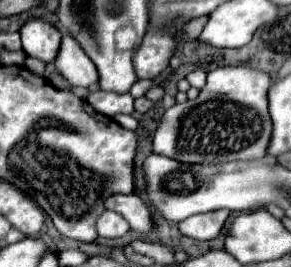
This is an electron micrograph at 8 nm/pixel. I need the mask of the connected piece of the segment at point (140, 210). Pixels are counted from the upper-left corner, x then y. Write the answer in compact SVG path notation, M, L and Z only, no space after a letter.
M119 193L111 195L105 201L105 209L123 215L125 221L131 225L131 229L135 229L139 233L149 233L153 229L149 207L145 203L141 203L141 199L137 195L119 195Z

